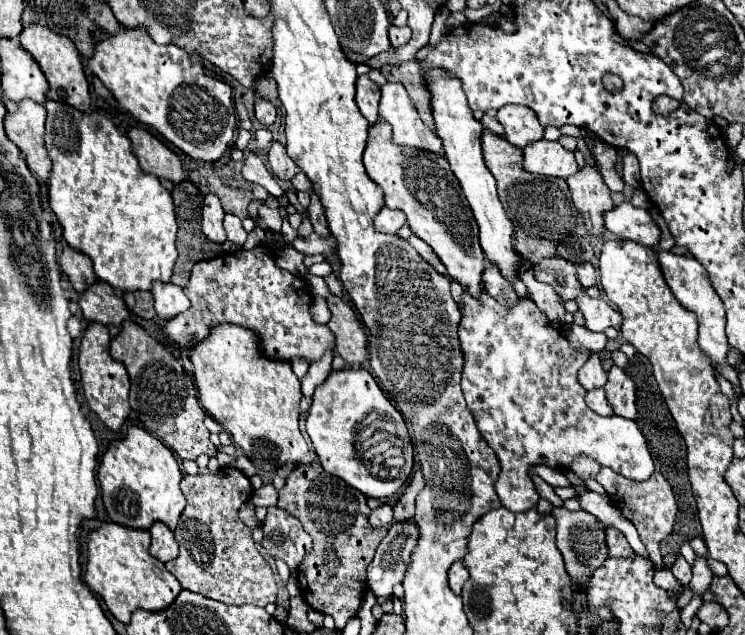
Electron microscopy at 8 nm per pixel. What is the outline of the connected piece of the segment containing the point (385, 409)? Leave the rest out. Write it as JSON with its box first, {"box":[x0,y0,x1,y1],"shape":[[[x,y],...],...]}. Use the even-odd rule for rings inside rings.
{"box":[307,368,409,500],"shape":[[[345,368],[345,370],[339,370],[339,372],[331,372],[327,376],[327,380],[315,388],[313,402],[311,402],[309,416],[307,416],[307,434],[313,442],[313,448],[319,456],[319,462],[323,464],[325,472],[345,480],[349,486],[357,488],[359,492],[363,492],[369,498],[383,500],[383,498],[393,496],[403,486],[403,482],[401,480],[381,480],[381,478],[371,476],[367,470],[361,468],[361,462],[357,457],[357,450],[355,450],[355,430],[357,430],[357,424],[371,410],[377,410],[379,414],[385,414],[385,416],[393,418],[395,424],[397,424],[397,434],[401,438],[409,440],[403,416],[387,400],[387,396],[383,394],[383,390],[377,386],[375,378],[367,370]]]}

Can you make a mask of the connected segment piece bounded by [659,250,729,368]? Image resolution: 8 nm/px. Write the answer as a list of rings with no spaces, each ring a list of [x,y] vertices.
[[[659,250],[659,266],[663,270],[665,282],[671,288],[673,296],[679,300],[681,306],[697,314],[699,322],[699,348],[703,354],[711,360],[711,364],[717,368],[719,364],[727,364],[727,352],[729,352],[729,342],[725,336],[725,306],[717,292],[711,286],[711,280],[707,276],[707,270],[701,266],[699,260],[693,256],[679,256],[673,252]]]

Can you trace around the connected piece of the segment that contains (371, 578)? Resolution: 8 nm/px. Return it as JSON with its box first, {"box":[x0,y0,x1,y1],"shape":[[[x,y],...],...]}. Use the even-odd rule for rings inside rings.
{"box":[367,520,419,598],"shape":[[[415,520],[393,522],[367,570],[367,586],[377,598],[389,598],[393,594],[391,588],[403,582],[417,538],[419,526]]]}

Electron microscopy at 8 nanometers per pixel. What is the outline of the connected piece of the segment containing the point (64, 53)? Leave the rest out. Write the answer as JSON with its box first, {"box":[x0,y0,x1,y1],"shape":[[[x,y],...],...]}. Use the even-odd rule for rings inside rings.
{"box":[19,24,91,112],"shape":[[[29,24],[23,28],[23,32],[19,34],[21,46],[35,58],[35,62],[41,66],[43,74],[49,80],[49,100],[55,102],[65,102],[81,112],[87,112],[91,106],[91,98],[89,98],[89,84],[83,72],[83,64],[81,64],[81,56],[77,52],[77,48],[73,46],[73,42],[69,42],[69,38],[55,34],[53,30],[49,30],[47,26],[41,24]]]}

